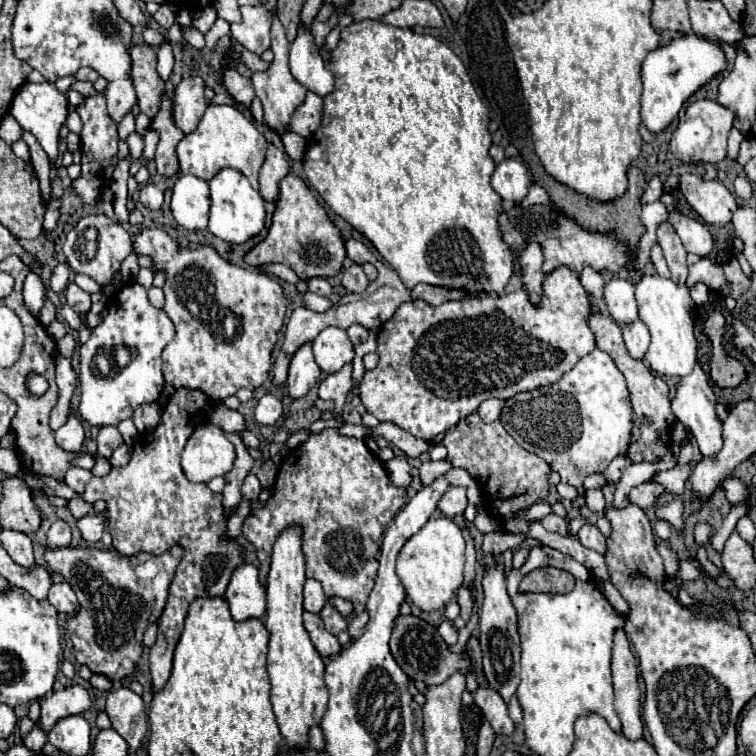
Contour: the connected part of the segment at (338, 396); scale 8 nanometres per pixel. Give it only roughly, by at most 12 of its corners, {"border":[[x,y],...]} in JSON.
{"border":[[350,367],[328,375],[318,397],[342,409],[350,389]]}

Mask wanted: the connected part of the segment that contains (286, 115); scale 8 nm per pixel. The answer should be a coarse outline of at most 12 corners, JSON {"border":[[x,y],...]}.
{"border":[[278,17],[268,69],[252,73],[264,125],[284,133],[308,89],[290,73]]}

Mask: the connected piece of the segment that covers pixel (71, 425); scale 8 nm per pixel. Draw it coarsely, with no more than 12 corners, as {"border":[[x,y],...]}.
{"border":[[76,411],[56,429],[64,451],[80,451],[84,427]]}

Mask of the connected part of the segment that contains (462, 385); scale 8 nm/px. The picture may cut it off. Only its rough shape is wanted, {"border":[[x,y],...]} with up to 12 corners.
{"border":[[568,267],[402,303],[360,397],[418,439],[556,383],[596,343]]}

